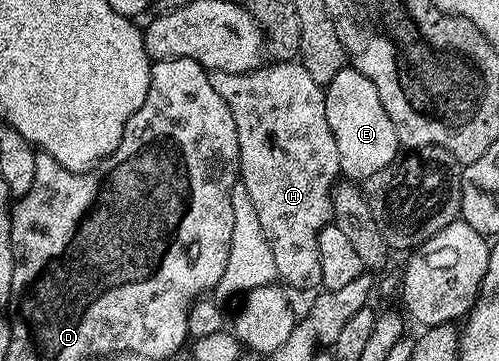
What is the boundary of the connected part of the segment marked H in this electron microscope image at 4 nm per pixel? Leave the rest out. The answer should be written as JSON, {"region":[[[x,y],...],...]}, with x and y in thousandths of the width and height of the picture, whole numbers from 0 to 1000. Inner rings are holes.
{"region":[[[543,172],[513,188],[509,199],[483,205],[425,199],[421,216],[427,249],[451,271],[451,294],[459,294],[475,349],[479,499],[491,526],[499,526],[507,571],[515,571],[523,632],[531,637],[531,659],[547,693],[553,767],[561,778],[567,773],[565,784],[577,801],[637,801],[643,789],[639,651],[647,632],[665,618],[663,537],[683,488],[675,393],[667,382],[667,360],[659,360],[659,327],[651,327],[649,235],[627,227],[619,194],[597,172]]]}

